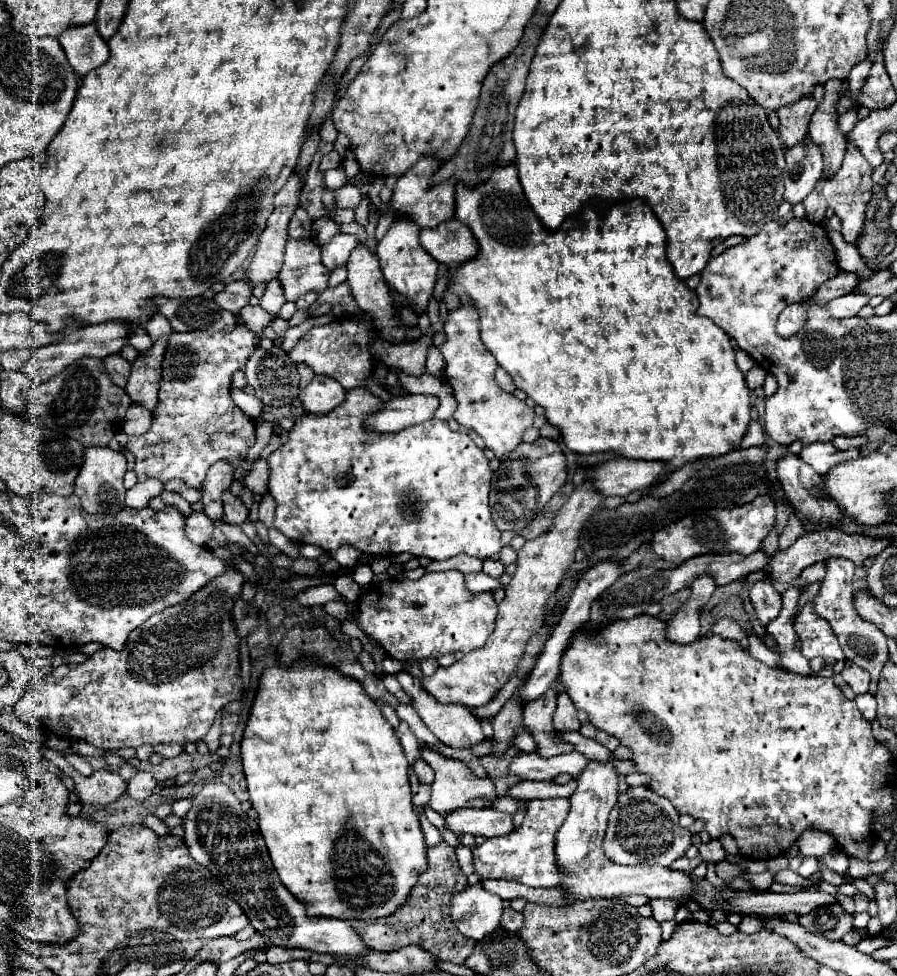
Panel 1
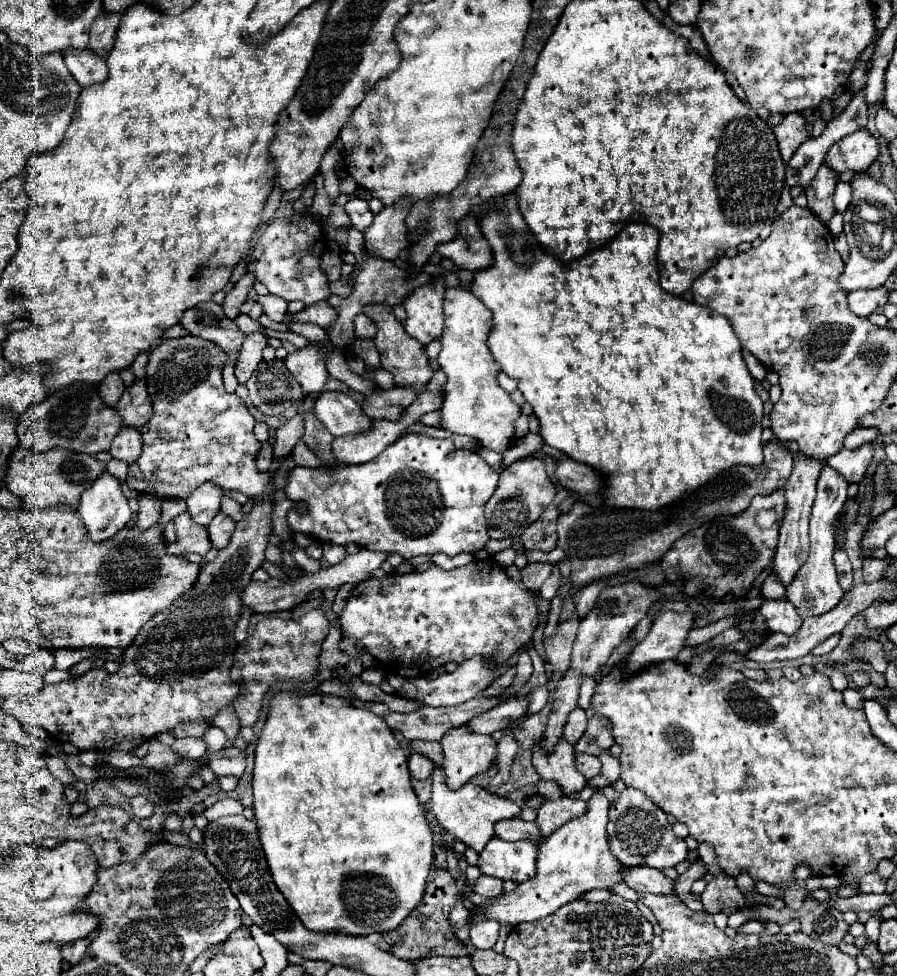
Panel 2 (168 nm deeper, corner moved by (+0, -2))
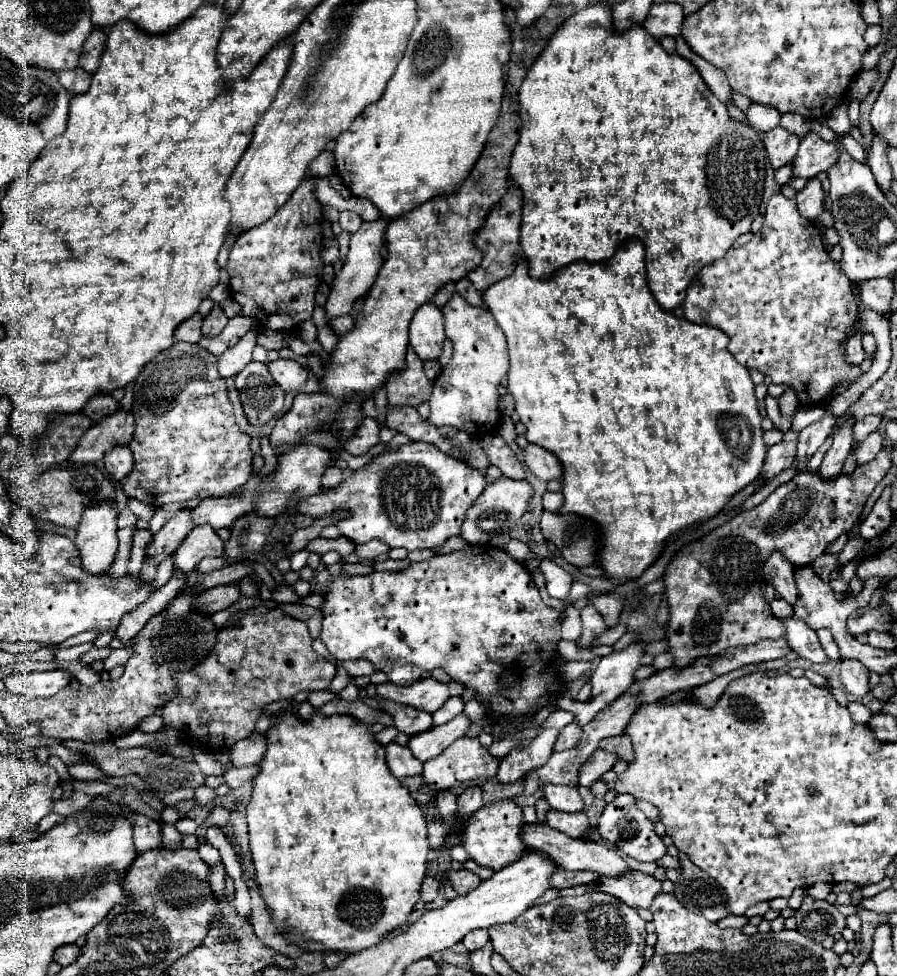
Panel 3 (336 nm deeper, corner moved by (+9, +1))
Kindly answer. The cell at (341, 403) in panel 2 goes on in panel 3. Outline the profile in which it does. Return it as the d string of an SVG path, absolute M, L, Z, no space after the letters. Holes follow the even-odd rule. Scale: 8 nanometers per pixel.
M365 418L361 424L361 430L357 430L357 434L353 434L353 440L345 442L345 450L353 456L363 456L377 442L379 442L379 424L373 418Z

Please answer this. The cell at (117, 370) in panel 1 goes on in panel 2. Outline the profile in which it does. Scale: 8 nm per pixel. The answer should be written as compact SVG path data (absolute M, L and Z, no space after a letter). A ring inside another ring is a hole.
M118 371L108 373L100 385L102 401L106 401L108 405L116 405L118 397L122 397L122 393L124 393L124 381L120 379L120 373Z

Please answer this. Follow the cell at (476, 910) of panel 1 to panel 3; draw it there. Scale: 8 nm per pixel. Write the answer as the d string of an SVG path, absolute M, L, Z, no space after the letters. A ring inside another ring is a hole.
M473 930L473 932L469 932L469 934L463 938L463 946L465 946L469 952L473 952L473 950L477 950L477 948L483 948L483 946L487 944L487 940L489 940L489 932L487 932L487 930Z

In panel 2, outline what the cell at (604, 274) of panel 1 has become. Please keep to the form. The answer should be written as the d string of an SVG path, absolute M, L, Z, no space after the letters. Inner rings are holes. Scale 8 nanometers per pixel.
M514 193L502 195L500 199L490 199L488 207L478 217L480 231L492 247L494 261L490 267L476 271L472 281L472 293L492 311L492 329L488 333L488 347L494 355L494 361L502 367L502 371L518 379L518 389L524 393L524 399L532 405L538 421L540 435L546 445L570 455L578 463L586 463L600 473L606 475L606 491L602 497L608 505L614 507L636 507L636 509L660 509L674 503L686 491L694 491L704 485L710 477L716 477L720 471L730 469L730 465L760 465L762 463L762 399L754 391L752 375L746 369L742 359L742 345L734 335L730 323L706 309L698 303L690 303L682 297L674 297L660 287L660 271L658 271L658 241L660 233L652 225L644 223L626 223L620 233L610 239L610 243L588 251L586 255L574 261L562 261L552 253L546 253L542 245L536 241L534 233L528 229Z

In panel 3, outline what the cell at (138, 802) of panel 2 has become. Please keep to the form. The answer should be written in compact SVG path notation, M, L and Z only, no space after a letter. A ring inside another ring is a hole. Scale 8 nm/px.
M133 814L133 840L135 840L135 848L137 852L147 852L147 850L159 850L163 848L163 840L161 840L161 824L149 820L143 814Z

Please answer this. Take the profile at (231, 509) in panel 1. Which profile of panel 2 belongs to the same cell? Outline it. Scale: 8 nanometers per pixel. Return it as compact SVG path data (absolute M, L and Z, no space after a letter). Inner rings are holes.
M218 513L208 525L208 535L210 535L212 547L218 547L218 549L226 547L234 529L236 529L236 521L230 519L226 513Z

